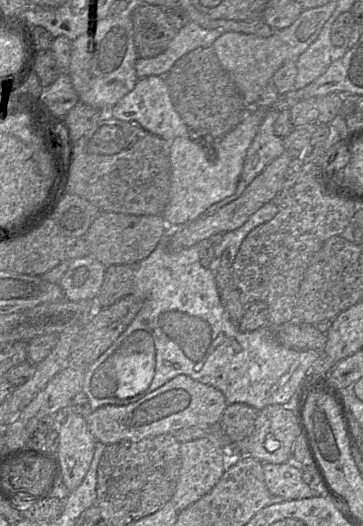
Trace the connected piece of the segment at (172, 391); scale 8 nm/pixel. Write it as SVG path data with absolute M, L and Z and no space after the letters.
M178 375L155 391L126 406L106 405L86 417L96 441L109 445L122 441L137 442L162 434L199 426L218 426L228 406L224 394L213 386L186 375Z

